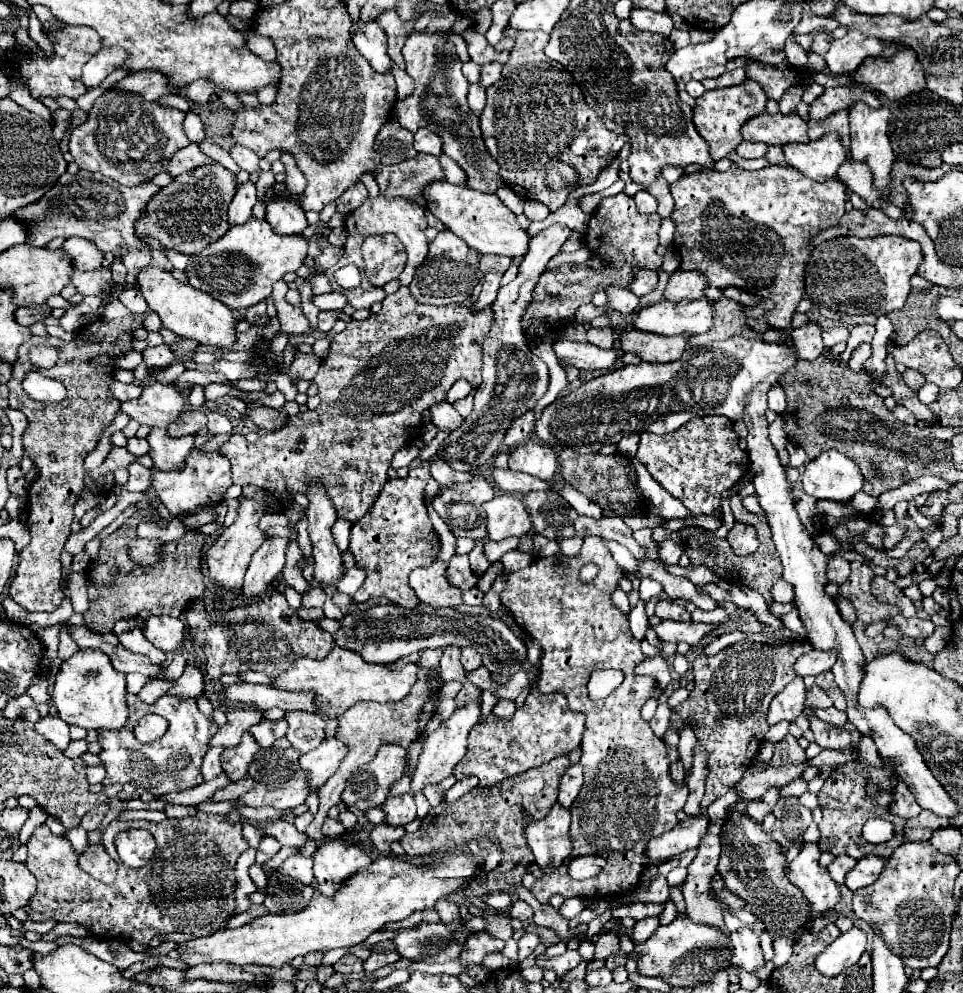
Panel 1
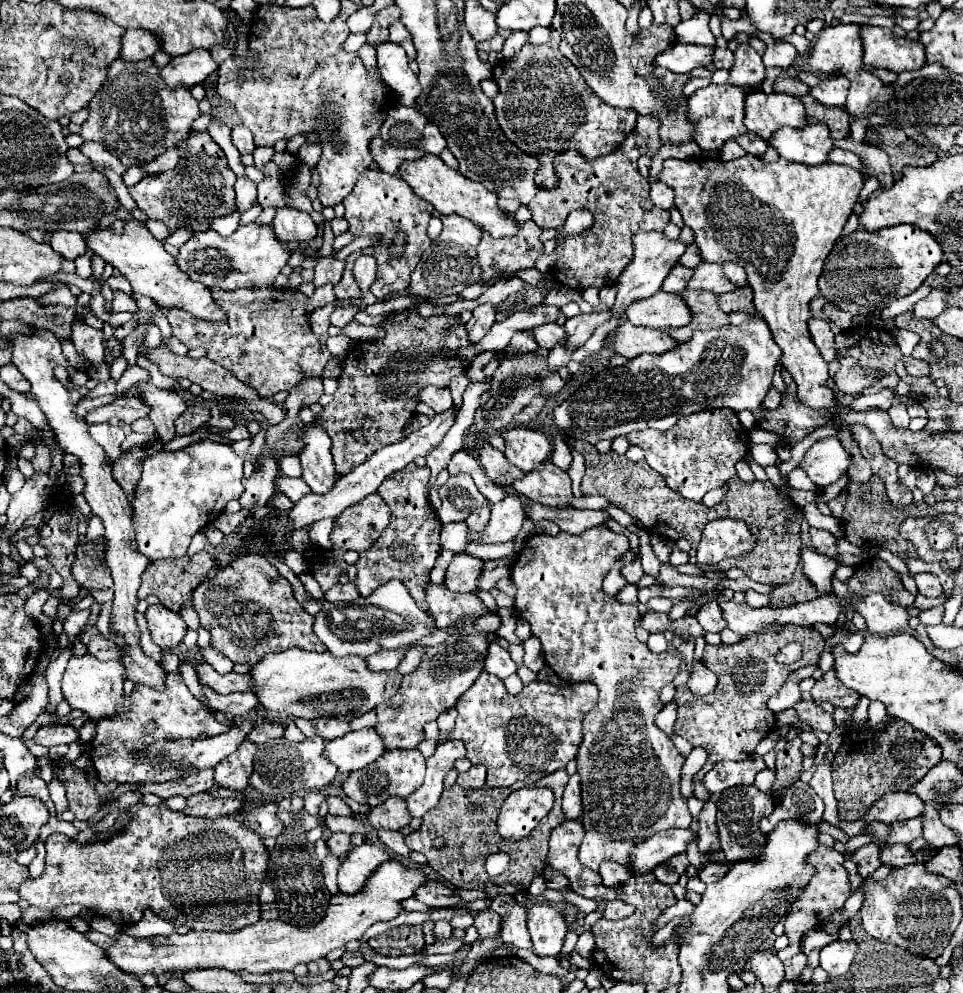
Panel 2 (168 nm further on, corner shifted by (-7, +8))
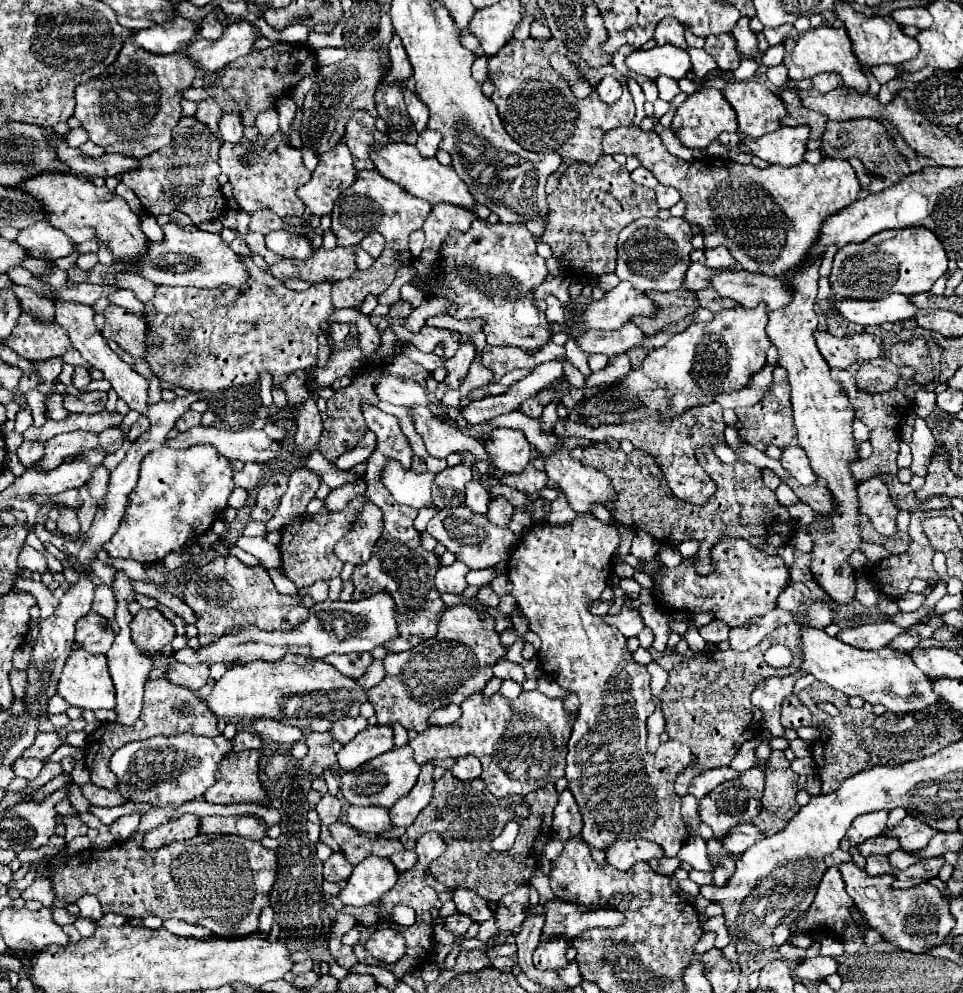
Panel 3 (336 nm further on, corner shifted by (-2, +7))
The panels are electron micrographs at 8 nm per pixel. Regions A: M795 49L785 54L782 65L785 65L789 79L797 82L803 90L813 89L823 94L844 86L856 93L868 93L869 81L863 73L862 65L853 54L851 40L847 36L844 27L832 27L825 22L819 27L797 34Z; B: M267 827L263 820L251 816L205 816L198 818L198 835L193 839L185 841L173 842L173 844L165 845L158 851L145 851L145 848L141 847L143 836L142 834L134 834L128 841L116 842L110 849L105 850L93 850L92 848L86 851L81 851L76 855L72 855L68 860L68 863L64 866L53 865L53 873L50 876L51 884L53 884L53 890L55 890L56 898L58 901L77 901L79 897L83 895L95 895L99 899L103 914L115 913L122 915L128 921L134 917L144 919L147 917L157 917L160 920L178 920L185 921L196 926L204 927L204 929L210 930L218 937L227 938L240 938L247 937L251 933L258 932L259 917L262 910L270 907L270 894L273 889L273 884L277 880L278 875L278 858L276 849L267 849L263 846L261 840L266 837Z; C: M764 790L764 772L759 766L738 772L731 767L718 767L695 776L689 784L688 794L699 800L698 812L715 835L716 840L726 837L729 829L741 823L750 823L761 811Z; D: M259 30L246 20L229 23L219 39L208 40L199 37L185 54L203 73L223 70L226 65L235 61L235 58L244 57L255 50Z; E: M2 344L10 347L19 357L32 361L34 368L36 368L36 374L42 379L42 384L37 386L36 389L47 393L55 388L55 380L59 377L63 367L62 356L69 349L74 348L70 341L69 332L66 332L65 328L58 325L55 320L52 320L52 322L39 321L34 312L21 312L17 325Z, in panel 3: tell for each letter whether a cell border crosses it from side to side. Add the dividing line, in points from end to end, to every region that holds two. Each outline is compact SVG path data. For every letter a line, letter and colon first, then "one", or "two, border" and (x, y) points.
A: two, border (843, 80), (834, 71), (818, 71), (808, 78), (800, 79), (797, 83)
B: two, border (198, 834), (237, 834), (260, 841)
C: two, border (740, 773), (729, 780), (719, 783), (699, 800)
D: one
E: two, border (61, 358), (52, 356), (47, 359), (32, 361)

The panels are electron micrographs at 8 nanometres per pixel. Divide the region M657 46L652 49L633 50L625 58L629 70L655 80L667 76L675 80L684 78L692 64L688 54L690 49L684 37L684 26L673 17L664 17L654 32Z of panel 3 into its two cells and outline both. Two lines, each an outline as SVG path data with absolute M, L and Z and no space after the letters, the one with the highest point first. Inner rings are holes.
M664 17L654 32L657 46L674 45L688 52L690 49L684 37L684 26L673 17Z
M674 45L656 46L646 51L633 50L625 58L625 66L651 80L657 79L658 76L679 80L692 70L688 52Z

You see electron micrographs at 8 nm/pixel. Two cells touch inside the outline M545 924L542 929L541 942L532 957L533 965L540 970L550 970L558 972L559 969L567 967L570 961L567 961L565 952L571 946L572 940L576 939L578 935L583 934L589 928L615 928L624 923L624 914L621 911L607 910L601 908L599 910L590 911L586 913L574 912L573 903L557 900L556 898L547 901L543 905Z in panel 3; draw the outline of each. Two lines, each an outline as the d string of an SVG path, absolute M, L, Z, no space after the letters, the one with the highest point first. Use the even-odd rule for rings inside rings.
M557 900L547 901L543 905L545 924L541 939L564 939L569 943L589 928L615 928L624 923L621 911L599 910L586 913L574 912L573 903Z
M564 939L541 940L537 949L534 950L533 965L540 970L558 972L559 969L567 967L570 963L565 954L570 946L571 943L564 941Z

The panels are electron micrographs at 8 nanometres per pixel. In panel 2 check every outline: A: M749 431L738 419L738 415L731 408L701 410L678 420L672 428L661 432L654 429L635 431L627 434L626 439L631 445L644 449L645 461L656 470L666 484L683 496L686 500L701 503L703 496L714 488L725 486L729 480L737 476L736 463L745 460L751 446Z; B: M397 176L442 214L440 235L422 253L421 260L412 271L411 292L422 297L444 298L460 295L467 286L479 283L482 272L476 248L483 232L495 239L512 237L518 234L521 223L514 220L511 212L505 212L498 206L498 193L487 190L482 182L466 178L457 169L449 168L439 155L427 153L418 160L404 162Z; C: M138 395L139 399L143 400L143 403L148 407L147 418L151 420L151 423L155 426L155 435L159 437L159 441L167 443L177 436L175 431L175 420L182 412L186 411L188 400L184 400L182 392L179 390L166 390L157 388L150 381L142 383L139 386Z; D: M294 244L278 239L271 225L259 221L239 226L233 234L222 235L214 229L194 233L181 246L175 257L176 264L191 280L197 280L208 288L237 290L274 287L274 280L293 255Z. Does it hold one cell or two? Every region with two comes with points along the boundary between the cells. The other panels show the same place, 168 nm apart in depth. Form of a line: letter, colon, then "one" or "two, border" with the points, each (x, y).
A: one
B: two, border (442, 215), (451, 213), (461, 215), (473, 221), (483, 231)
C: one
D: one

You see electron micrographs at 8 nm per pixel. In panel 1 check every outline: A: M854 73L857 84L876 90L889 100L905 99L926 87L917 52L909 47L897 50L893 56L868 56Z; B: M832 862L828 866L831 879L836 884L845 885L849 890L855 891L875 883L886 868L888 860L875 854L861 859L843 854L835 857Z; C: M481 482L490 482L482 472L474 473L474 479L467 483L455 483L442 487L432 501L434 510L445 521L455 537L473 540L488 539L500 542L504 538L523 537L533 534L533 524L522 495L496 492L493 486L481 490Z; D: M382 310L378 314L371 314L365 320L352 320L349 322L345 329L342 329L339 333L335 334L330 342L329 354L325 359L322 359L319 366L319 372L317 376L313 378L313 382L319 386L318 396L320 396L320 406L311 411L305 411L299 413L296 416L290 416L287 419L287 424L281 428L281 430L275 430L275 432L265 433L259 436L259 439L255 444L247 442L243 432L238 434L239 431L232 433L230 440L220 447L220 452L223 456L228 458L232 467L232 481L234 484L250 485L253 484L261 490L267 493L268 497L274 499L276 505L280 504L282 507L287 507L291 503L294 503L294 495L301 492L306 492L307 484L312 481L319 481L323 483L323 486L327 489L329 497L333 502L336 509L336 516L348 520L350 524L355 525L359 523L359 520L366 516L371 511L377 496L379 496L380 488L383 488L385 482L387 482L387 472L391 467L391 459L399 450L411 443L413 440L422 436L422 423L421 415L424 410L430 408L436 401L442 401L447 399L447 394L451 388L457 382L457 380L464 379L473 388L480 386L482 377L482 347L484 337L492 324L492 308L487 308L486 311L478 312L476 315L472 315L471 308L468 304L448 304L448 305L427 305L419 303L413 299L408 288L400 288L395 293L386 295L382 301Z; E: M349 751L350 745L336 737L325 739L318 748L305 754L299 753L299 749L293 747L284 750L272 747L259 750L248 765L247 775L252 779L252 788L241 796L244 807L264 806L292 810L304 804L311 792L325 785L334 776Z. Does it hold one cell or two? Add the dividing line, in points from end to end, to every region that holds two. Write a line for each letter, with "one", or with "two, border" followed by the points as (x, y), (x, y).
A: one
B: two, border (858, 859), (855, 866), (845, 876), (844, 884)
C: two, border (495, 491), (481, 505), (483, 516), (486, 519), (485, 526), (488, 538)
D: one
E: two, border (302, 754), (298, 758), (298, 764), (309, 774), (309, 783), (314, 790)

